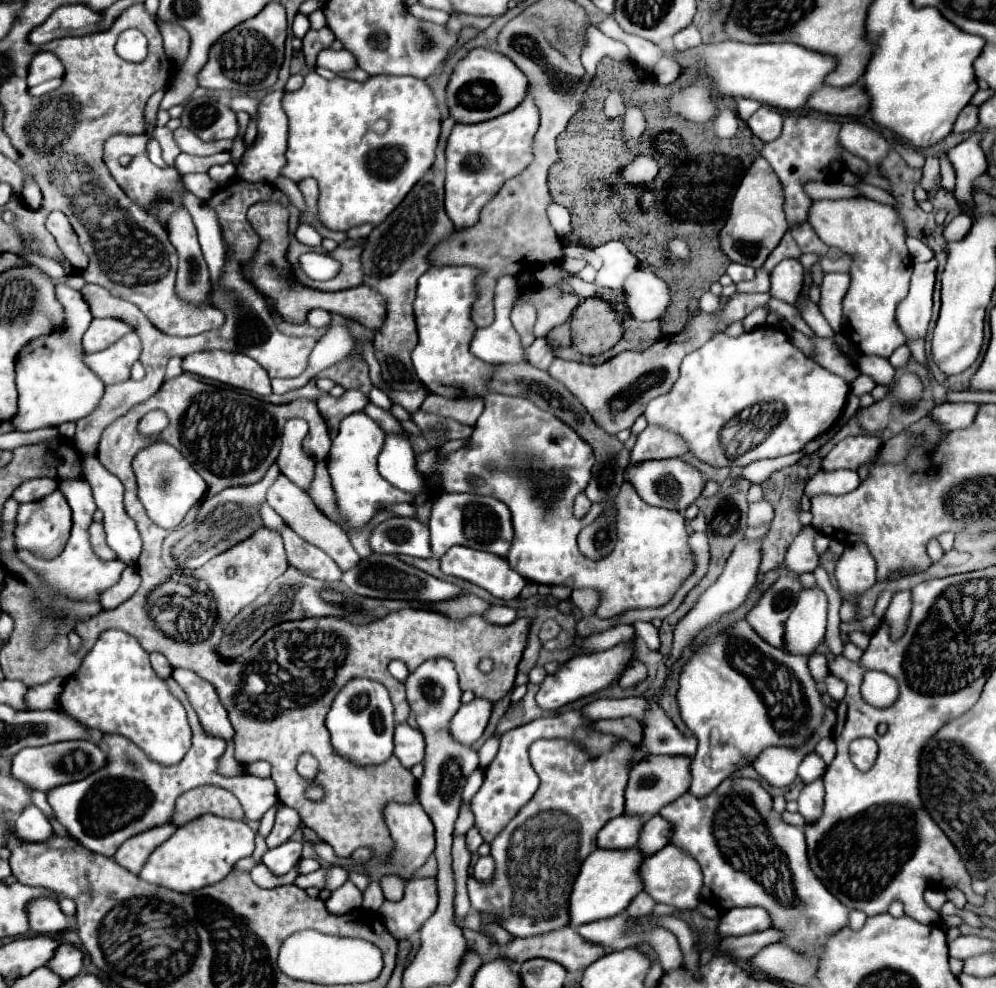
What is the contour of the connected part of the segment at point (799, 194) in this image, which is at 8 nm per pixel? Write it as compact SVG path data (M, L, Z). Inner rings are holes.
M785 116L781 136L765 144L763 156L773 166L785 190L785 214L791 226L805 224L807 212L813 204L813 198L805 192L807 182L839 182L843 172L841 146L837 140L839 122L825 120L817 116Z

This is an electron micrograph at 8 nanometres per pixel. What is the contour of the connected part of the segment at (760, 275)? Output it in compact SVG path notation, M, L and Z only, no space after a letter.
M757 270L755 280L751 282L739 282L737 284L737 292L769 292L769 272L765 270Z

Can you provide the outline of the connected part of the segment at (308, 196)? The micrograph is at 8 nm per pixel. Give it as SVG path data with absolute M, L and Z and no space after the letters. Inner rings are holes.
M313 178L301 180L299 190L303 192L303 198L305 198L305 204L307 204L307 214L301 220L319 220L317 218L317 196L319 196L317 180L313 180Z

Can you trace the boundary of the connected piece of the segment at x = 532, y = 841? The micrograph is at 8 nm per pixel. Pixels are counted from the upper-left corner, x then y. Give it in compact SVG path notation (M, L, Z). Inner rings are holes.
M537 740L529 748L529 760L541 778L541 786L533 800L521 808L521 812L501 830L501 834L491 844L491 856L495 858L495 878L489 884L469 880L469 898L471 906L477 912L495 912L503 918L503 928L519 938L539 936L545 932L559 930L569 926L569 896L573 882L579 874L583 860L597 848L597 832L615 816L625 812L623 792L627 786L629 770L621 766L629 758L633 744L623 740L609 754L603 754L597 760L591 760L585 750L573 742L565 740Z

